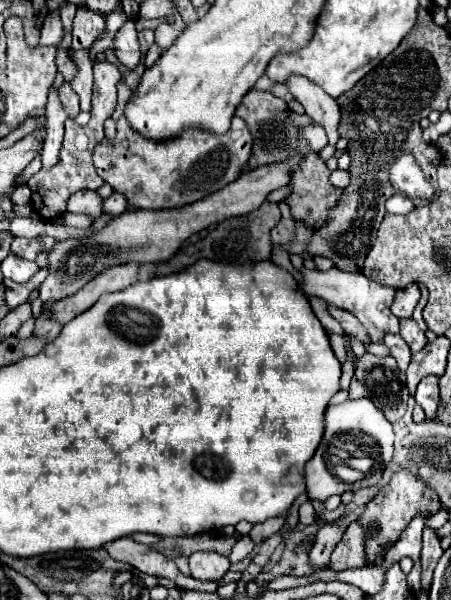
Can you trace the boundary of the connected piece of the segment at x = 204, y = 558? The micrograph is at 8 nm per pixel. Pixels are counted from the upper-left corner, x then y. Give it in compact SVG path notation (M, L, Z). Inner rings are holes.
M194 552L190 556L192 578L218 580L228 572L228 568L230 568L228 556L222 556L218 552Z

